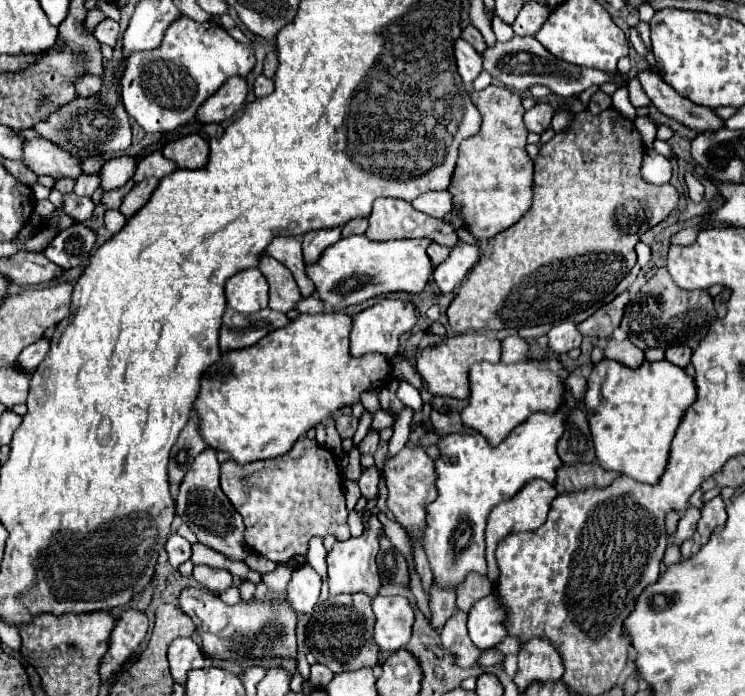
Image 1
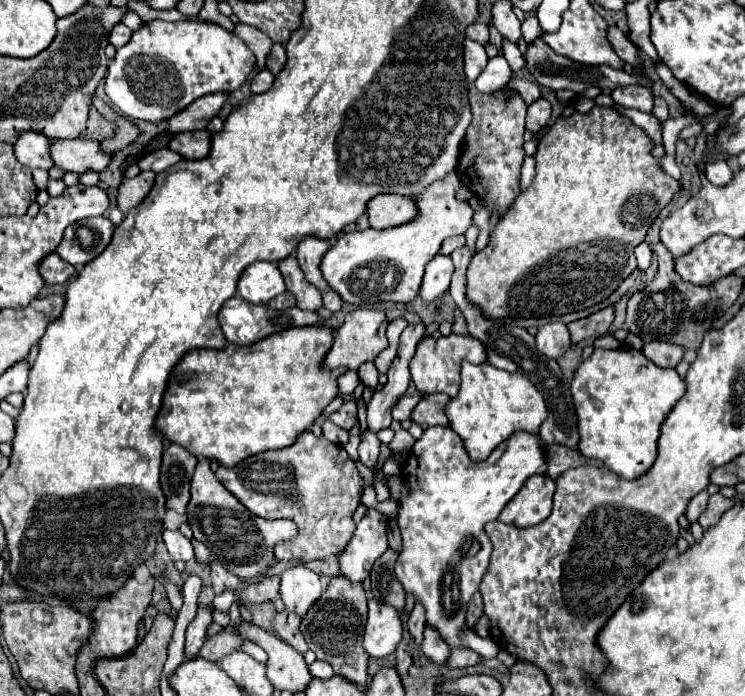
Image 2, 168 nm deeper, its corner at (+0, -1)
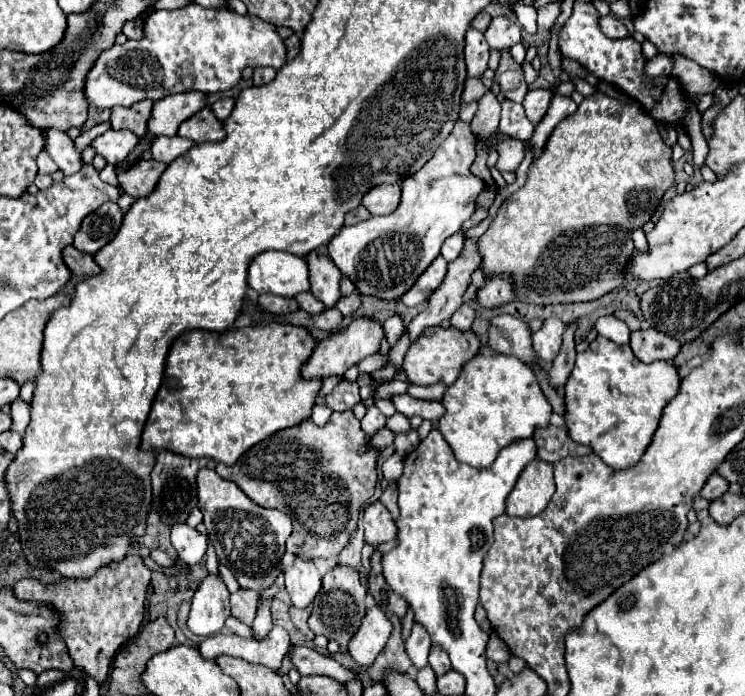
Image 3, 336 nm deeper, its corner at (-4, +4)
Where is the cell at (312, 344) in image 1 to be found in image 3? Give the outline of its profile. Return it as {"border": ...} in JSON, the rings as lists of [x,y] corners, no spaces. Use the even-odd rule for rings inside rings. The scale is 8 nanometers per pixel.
{"border":[[[288,323],[250,325],[244,329],[230,329],[226,333],[188,331],[180,335],[170,347],[164,381],[152,403],[140,447],[154,451],[170,449],[184,457],[196,459],[208,457],[224,465],[236,463],[236,459],[240,459],[248,447],[260,443],[268,435],[310,419],[322,379],[300,377],[300,367],[306,363],[306,359],[310,359],[314,349],[316,339],[310,335],[310,331]]]}

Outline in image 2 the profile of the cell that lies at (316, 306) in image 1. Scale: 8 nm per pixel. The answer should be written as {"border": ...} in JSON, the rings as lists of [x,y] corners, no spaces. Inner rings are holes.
{"border":[[[328,288],[328,292],[322,292],[322,298],[324,298],[324,306],[330,312],[338,312],[342,308],[342,304],[344,304],[342,298],[336,292],[332,292],[332,288]]]}

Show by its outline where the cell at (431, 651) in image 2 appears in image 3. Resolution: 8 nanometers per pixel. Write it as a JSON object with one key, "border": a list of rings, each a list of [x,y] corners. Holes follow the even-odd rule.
{"border":[[[432,647],[432,651],[430,651],[430,665],[436,671],[436,675],[444,675],[452,667],[448,663],[448,653],[442,647]]]}

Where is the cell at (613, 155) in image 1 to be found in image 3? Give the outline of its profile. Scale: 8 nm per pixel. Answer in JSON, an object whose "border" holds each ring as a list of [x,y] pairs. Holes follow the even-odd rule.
{"border":[[[594,93],[590,97],[586,97],[580,105],[578,111],[572,113],[570,117],[566,117],[564,121],[560,121],[552,135],[548,137],[540,157],[532,163],[530,171],[528,171],[528,179],[524,183],[524,187],[520,187],[516,193],[512,193],[498,209],[494,221],[490,223],[490,227],[486,229],[486,233],[478,239],[478,251],[482,257],[482,273],[484,277],[492,277],[492,275],[504,275],[504,277],[512,277],[512,285],[514,285],[514,295],[518,301],[522,303],[534,303],[534,305],[556,305],[556,303],[576,303],[576,301],[594,301],[600,299],[602,295],[610,293],[612,289],[618,289],[624,285],[626,275],[624,269],[628,265],[628,259],[632,259],[634,255],[634,243],[632,243],[632,233],[634,229],[644,227],[652,213],[658,209],[664,193],[674,187],[674,169],[672,169],[672,149],[662,141],[658,127],[654,123],[654,119],[648,115],[648,111],[638,105],[632,103],[632,107],[628,105],[620,105],[616,99],[604,95],[604,93]]]}

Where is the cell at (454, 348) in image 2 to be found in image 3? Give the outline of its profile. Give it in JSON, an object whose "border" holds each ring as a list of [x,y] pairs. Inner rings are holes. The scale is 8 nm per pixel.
{"border":[[[430,327],[426,329],[416,343],[410,345],[402,369],[406,371],[408,379],[416,385],[434,385],[434,383],[444,383],[450,387],[460,373],[460,365],[466,363],[468,359],[476,357],[480,349],[480,339],[476,337],[474,331],[458,331],[454,327]]]}

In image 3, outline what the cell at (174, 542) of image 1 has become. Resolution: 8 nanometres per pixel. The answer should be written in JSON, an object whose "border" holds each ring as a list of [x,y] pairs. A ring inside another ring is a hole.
{"border":[[[172,525],[172,545],[178,551],[178,559],[192,565],[198,563],[206,553],[206,535],[198,533],[190,525]]]}

